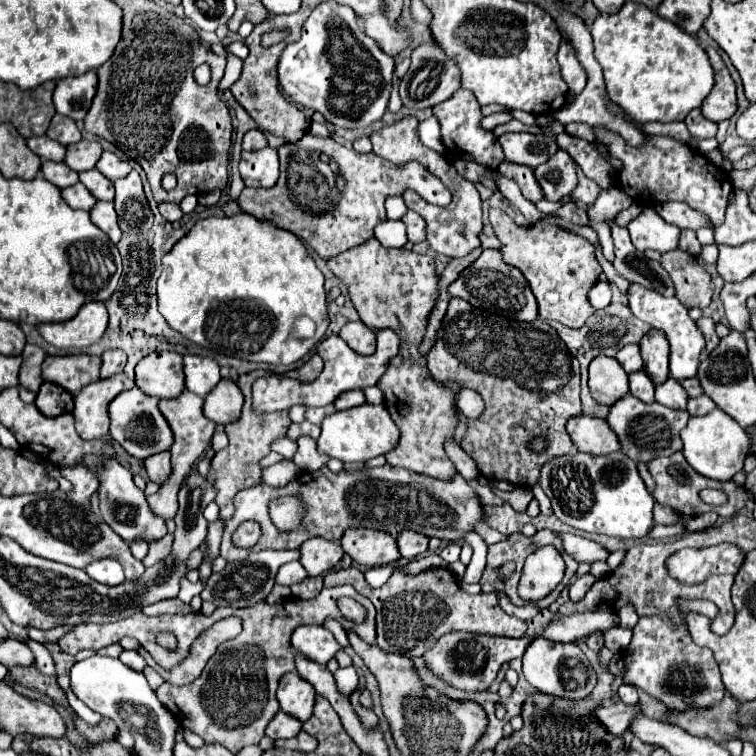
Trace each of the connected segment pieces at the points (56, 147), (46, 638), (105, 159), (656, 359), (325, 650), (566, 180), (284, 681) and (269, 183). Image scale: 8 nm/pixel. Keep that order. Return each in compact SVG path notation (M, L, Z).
M46 135L44 137L32 137L32 139L28 139L28 147L36 155L40 155L42 159L46 159L46 161L56 161L56 163L64 161L66 147L60 145L58 141L54 141L54 139L48 139Z
M56 627L56 629L50 629L50 631L40 631L40 629L34 629L34 633L28 633L30 639L38 641L38 643L56 643L60 637L64 637L68 631L72 631L72 627Z
M104 151L104 153L102 153L100 161L96 163L96 169L98 169L102 175L106 175L110 181L122 179L122 177L126 177L126 175L132 171L132 167L128 165L128 161L122 161L120 157L116 157L116 155L110 153L110 151Z
M650 329L640 341L640 351L644 359L644 371L650 375L654 385L664 383L670 377L668 371L668 341L662 331Z
M302 625L292 633L292 649L308 655L314 663L326 665L340 649L334 635L322 625Z
M558 151L544 165L534 169L534 175L544 191L546 201L558 201L574 191L578 185L576 163L566 151Z
M288 673L280 679L278 687L280 709L300 721L306 721L312 715L314 695L316 695L314 687L310 683L304 683L304 679L300 679L300 675L296 673Z
M272 147L246 153L242 151L240 173L246 187L274 187L278 179L278 153Z

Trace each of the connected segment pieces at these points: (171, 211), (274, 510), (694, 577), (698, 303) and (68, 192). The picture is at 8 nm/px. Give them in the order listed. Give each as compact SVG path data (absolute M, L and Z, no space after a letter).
M162 203L162 205L158 205L158 209L166 221L180 221L184 215L180 205L174 205L174 203Z
M280 497L270 501L270 517L276 529L289 531L301 524L302 518L306 513L306 507L300 497Z
M722 543L704 549L682 549L666 561L668 572L682 585L704 583L708 575L736 575L744 563L744 555L736 545Z
M674 249L662 255L656 255L656 251L646 251L644 255L650 259L658 257L662 267L670 273L676 287L676 297L680 303L684 303L684 307L704 309L710 305L712 281L694 255L682 249Z
M76 183L72 187L62 189L62 197L72 209L82 209L82 211L90 211L94 207L94 203L96 203L92 193L82 183Z

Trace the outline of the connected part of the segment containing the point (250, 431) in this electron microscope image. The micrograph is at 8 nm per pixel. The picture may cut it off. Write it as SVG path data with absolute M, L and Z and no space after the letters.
M250 371L250 373L244 373L240 375L238 379L238 387L244 395L244 407L242 407L242 415L238 421L234 423L228 423L226 425L226 435L230 439L228 447L218 451L212 459L212 467L210 467L210 473L208 473L208 481L216 487L216 503L220 507L220 517L222 519L228 519L232 517L232 499L238 491L246 489L246 487L253 487L261 483L262 467L259 465L259 461L270 453L270 445L274 439L280 439L282 435L286 435L288 427L290 427L290 417L286 411L282 413L264 413L264 415L256 415L252 411L252 395L250 395L250 387L254 383L256 377L264 375L264 371Z

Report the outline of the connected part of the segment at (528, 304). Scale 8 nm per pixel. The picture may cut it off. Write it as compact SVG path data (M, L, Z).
M484 249L482 255L470 267L466 267L454 283L450 283L448 295L464 299L472 303L476 309L486 309L488 313L508 319L534 321L538 317L538 305L528 287L528 281L524 279L520 269L504 263L498 249Z

